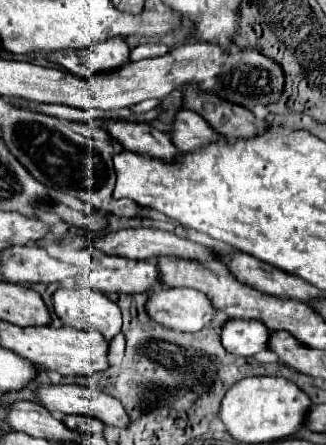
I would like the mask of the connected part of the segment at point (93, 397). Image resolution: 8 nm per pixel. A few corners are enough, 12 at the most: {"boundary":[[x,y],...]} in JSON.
{"boundary":[[44,385],[36,393],[54,415],[90,415],[120,429],[122,403],[82,385]]}

